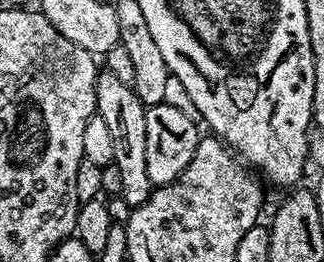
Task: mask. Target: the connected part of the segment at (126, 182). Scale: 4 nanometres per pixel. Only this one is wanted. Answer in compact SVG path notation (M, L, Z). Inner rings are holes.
M103 72L95 79L95 109L105 120L105 125L109 127L109 132L113 136L113 156L114 165L117 172L121 172L121 198L128 202L128 207L134 208L140 206L144 200L150 196L153 189L149 180L149 172L145 168L145 116L146 109L142 100L135 95L134 89L130 85L122 83L117 76Z

